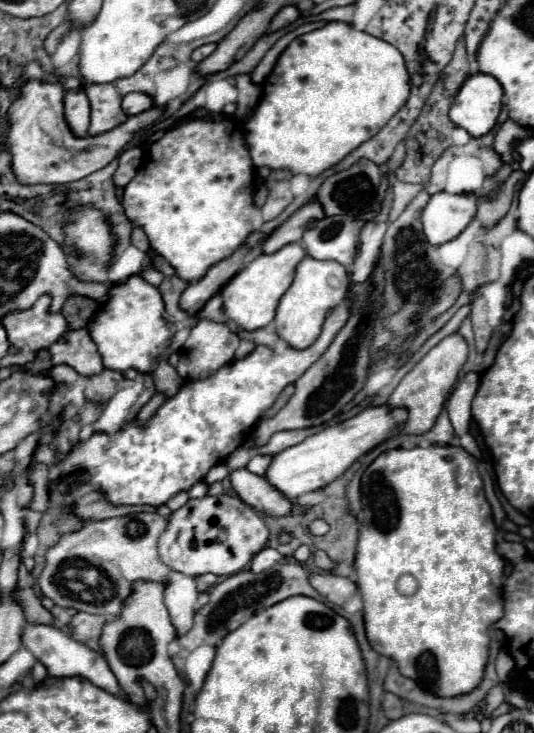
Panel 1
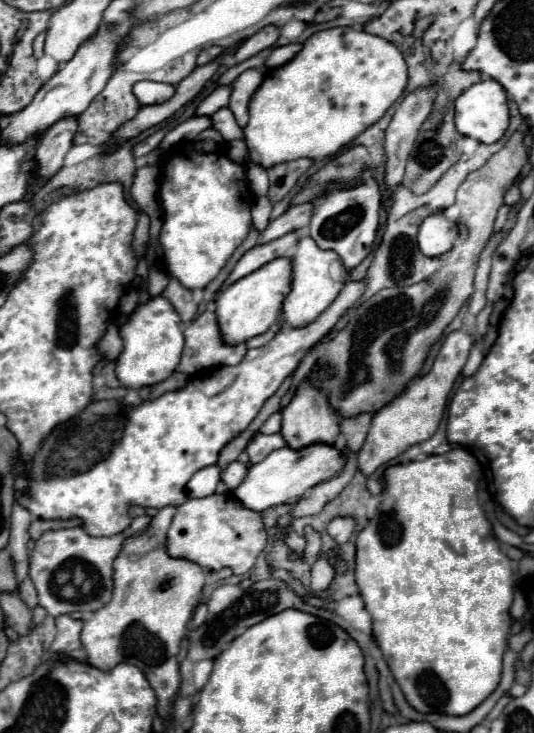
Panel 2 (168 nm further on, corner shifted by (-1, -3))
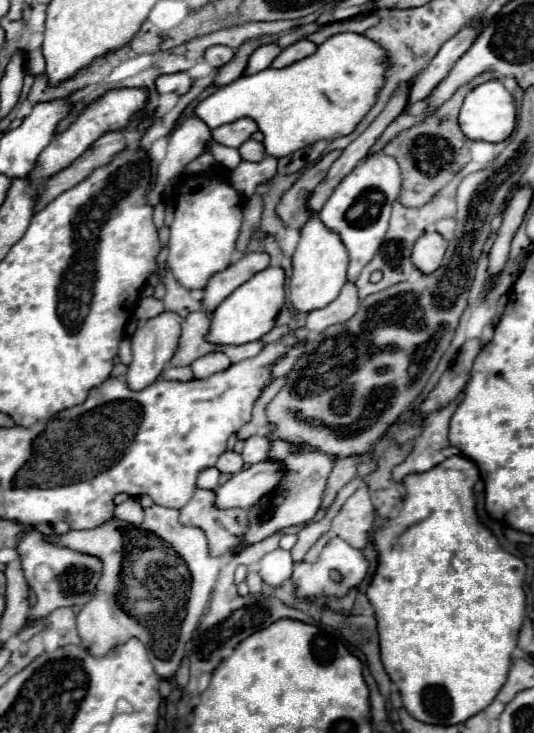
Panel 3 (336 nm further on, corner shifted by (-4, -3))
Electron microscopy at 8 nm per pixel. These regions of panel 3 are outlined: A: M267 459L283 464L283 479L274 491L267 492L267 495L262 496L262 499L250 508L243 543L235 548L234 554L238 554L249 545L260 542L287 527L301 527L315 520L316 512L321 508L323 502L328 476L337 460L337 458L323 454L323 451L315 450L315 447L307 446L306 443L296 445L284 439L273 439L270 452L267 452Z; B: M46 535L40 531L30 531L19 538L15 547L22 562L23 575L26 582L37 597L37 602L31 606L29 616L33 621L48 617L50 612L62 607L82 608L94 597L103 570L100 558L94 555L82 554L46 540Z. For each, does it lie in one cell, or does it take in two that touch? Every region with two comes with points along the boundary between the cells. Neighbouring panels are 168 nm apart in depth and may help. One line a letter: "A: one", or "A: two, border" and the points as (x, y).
A: one
B: one

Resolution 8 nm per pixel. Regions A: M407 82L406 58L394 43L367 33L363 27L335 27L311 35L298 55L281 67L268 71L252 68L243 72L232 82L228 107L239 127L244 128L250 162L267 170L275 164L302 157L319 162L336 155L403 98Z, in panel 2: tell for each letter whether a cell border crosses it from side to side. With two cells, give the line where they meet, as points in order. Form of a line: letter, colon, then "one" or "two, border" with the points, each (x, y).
A: two, border (265, 71), (263, 80), (248, 99), (248, 118), (245, 128)

